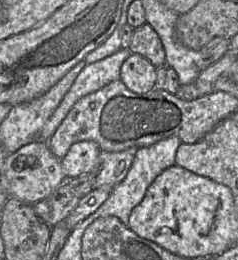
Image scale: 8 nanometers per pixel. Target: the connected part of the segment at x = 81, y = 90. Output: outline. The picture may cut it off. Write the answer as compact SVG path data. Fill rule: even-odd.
M121 48L102 60L86 64L44 125L40 132L40 140L48 142L70 109L80 98L120 79L121 66L130 55L131 52L128 48Z

